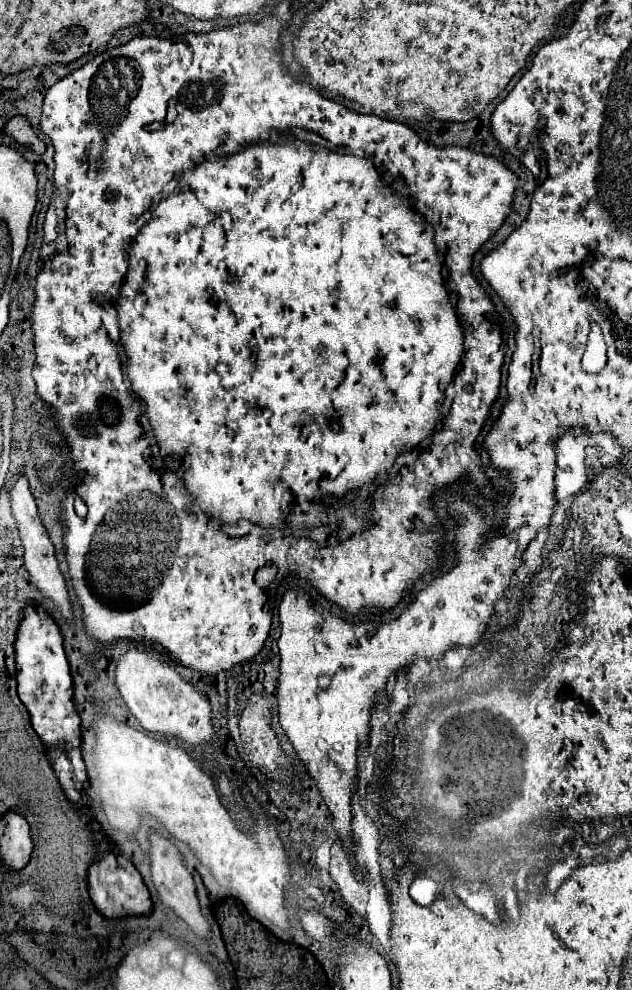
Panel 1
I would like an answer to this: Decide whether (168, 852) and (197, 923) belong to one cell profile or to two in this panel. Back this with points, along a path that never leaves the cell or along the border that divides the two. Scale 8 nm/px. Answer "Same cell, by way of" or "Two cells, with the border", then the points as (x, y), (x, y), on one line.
Same cell, by way of (171, 888)

